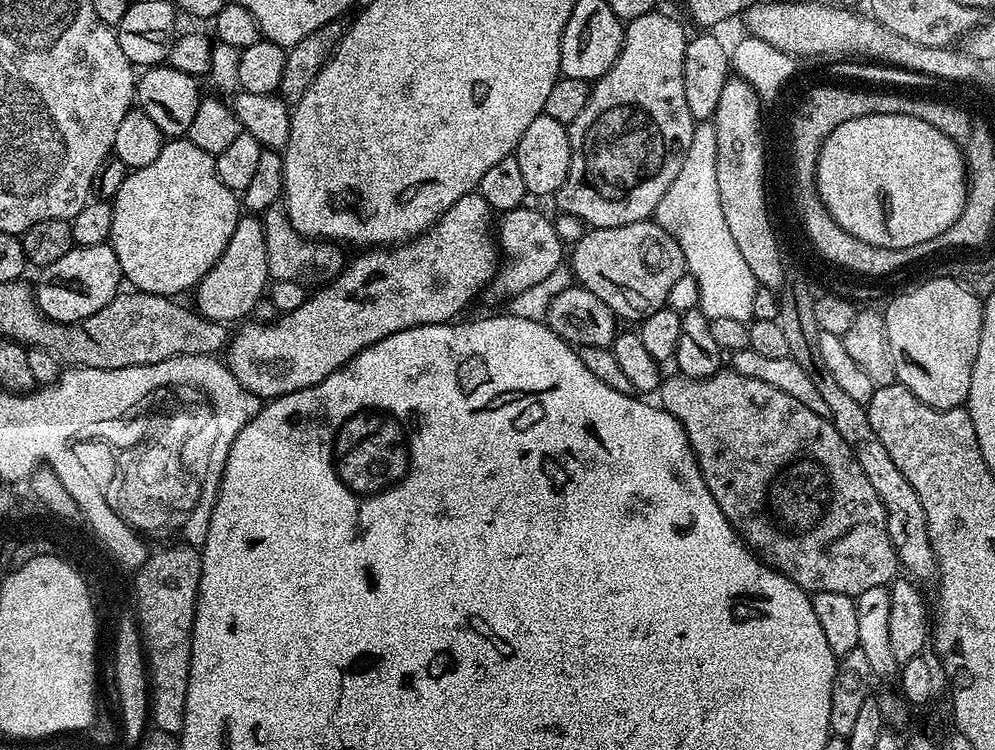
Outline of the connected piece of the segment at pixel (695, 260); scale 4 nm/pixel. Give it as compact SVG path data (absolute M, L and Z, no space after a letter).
M700 122L693 127L690 150L684 155L678 178L674 178L674 182L670 182L670 190L662 194L654 220L678 242L686 272L697 280L698 308L709 321L716 318L751 321L758 285L726 226L722 202L718 202L718 146L716 130L711 123Z

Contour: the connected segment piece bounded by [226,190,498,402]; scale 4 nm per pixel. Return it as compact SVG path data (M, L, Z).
M473 190L471 192L466 193L465 196L463 196L462 198L458 198L458 202L454 202L454 206L450 206L450 210L446 210L445 212L443 212L439 220L437 220L436 223L428 229L428 231L423 232L423 234L421 234L420 236L415 236L414 239L402 244L397 244L395 246L384 246L381 247L379 250L364 250L361 252L364 252L361 254L361 256L356 256L353 258L353 260L351 257L350 263L347 265L347 267L345 267L344 271L341 272L339 276L335 276L334 279L330 281L330 283L317 287L315 291L313 291L316 292L313 294L313 296L311 293L311 295L305 298L305 300L302 302L302 306L298 306L298 310L283 313L283 315L281 315L280 318L274 321L272 324L257 324L255 322L248 322L245 323L243 326L240 326L245 326L245 328L240 328L237 330L237 332L235 329L234 335L228 341L228 347L226 349L226 363L228 365L228 369L230 369L234 374L234 378L238 378L238 382L243 386L243 388L245 388L246 390L250 390L250 394L259 396L261 401L267 402L275 397L285 396L286 394L290 394L291 392L297 392L298 390L302 390L303 388L309 388L310 386L314 386L318 382L322 382L322 378L326 378L330 374L334 374L334 370L338 370L342 367L343 364L353 360L354 357L357 356L357 354L360 353L364 348L374 346L374 342L378 342L379 340L381 340L382 338L386 338L390 334L398 334L399 332L401 332L402 330L406 330L407 328L417 328L418 326L426 326L427 324L446 324L455 321L457 317L459 317L456 315L458 315L459 312L462 311L463 308L466 307L467 304L470 303L471 300L479 294L480 287L482 287L483 284L484 287L491 285L492 278L496 275L496 269L498 267L498 236L497 233L494 231L494 213L492 209L488 207L488 203L486 203L486 201L484 201L483 198L480 196L479 191Z

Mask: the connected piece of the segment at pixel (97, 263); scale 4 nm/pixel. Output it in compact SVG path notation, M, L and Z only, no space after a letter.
M111 243L98 246L73 246L64 257L58 258L58 262L50 262L50 266L46 266L37 276L40 277L34 280L36 304L47 320L59 324L76 324L82 318L90 318L98 314L98 310L102 310L102 306L109 304L122 288L120 263Z

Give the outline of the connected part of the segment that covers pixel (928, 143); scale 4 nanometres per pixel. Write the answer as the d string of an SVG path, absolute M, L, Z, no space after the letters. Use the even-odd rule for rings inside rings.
M870 114L862 118L854 118L850 122L842 122L838 130L831 132L824 140L820 153L816 159L816 194L824 203L824 209L832 215L835 227L854 234L862 242L866 242L875 248L909 248L918 246L918 242L930 242L930 238L938 238L962 214L964 198L968 191L966 179L966 156L962 153L961 145L953 142L942 130L934 130L930 122L922 122L922 118L914 118L906 114Z

